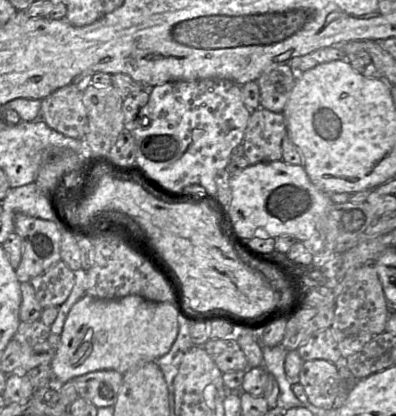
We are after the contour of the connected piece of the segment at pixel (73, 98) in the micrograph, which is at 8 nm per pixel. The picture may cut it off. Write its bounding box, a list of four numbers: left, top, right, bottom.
[40,84,88,139]

